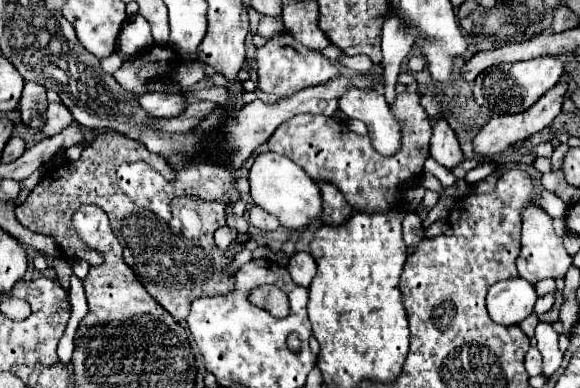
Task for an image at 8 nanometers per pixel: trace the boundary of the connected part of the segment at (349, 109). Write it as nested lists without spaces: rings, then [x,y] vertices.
[[[350,86],[338,100],[338,108],[348,118],[358,118],[368,126],[372,146],[382,154],[390,156],[400,146],[400,126],[390,114],[386,98],[374,88]]]

